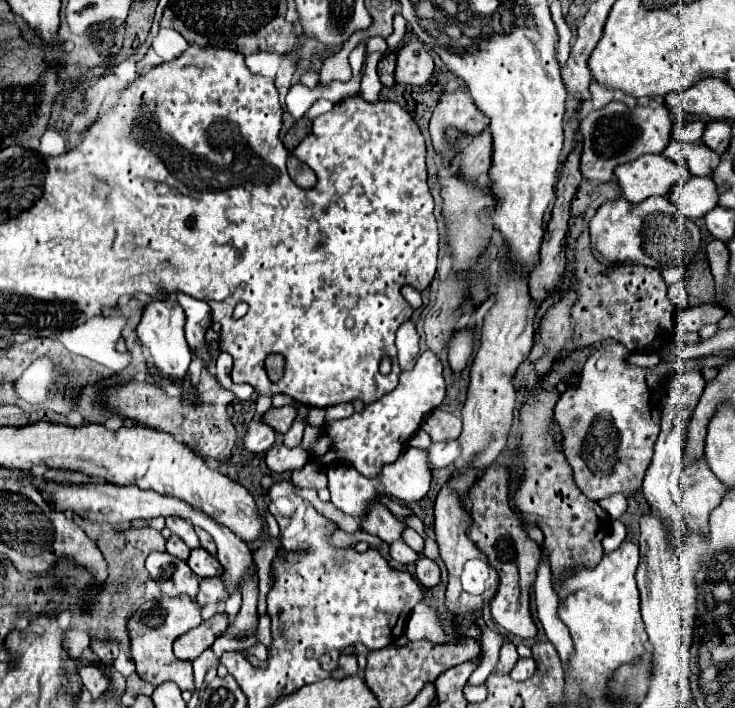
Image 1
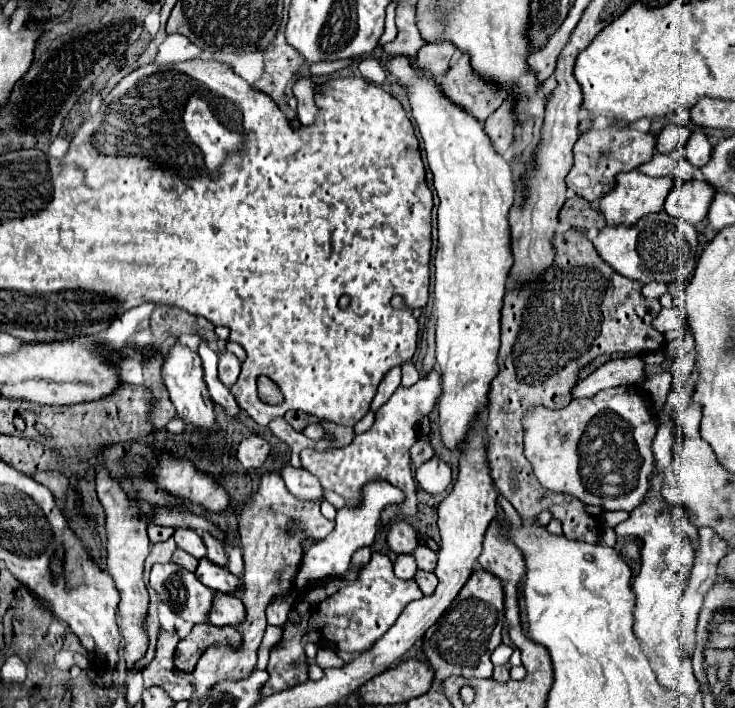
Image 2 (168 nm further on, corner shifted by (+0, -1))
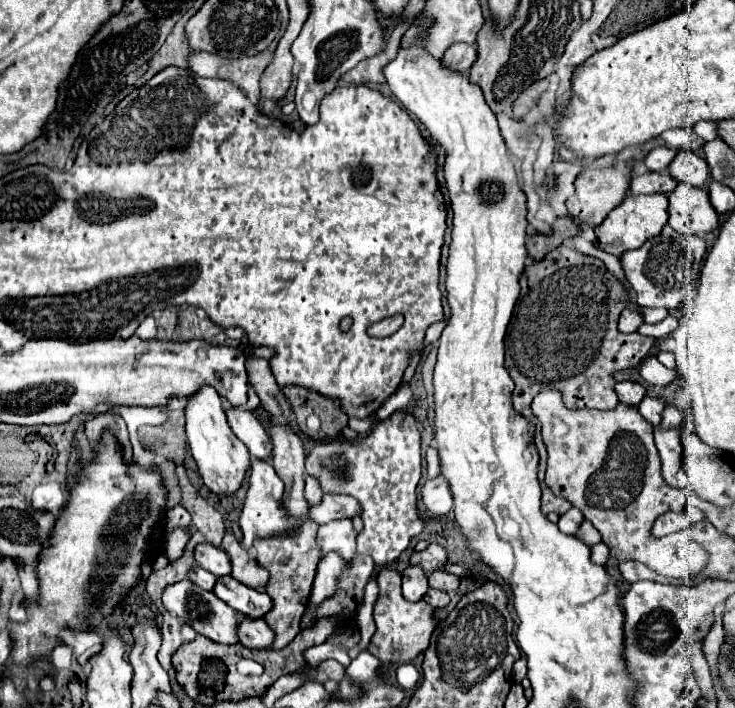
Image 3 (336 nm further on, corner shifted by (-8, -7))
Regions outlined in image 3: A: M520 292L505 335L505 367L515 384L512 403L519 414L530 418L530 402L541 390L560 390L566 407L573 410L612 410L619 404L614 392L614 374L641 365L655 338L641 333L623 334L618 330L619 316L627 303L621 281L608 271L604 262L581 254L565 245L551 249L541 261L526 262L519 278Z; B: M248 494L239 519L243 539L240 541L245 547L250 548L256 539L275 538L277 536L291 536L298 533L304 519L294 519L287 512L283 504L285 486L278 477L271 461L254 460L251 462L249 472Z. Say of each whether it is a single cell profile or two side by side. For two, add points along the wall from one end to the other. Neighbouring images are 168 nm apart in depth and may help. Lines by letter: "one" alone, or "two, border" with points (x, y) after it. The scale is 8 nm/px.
A: one
B: one

